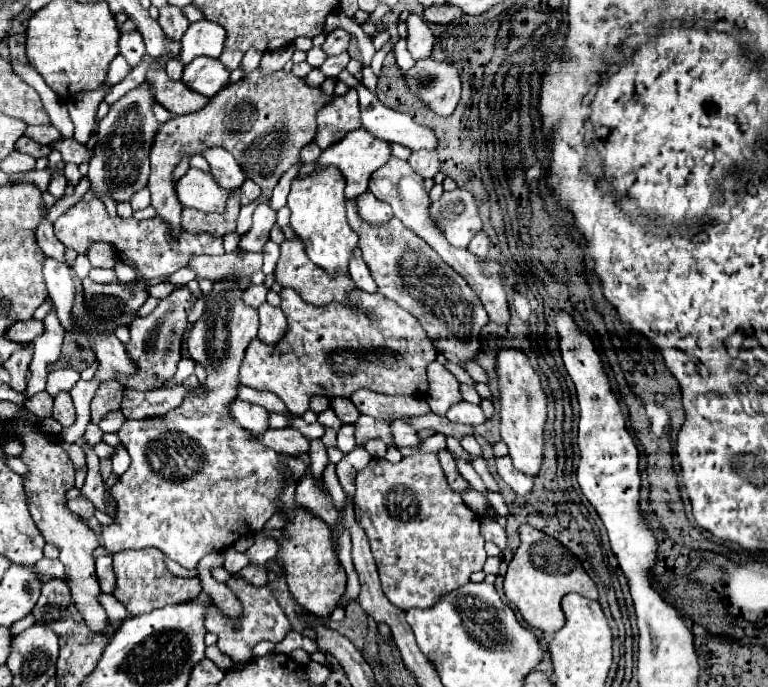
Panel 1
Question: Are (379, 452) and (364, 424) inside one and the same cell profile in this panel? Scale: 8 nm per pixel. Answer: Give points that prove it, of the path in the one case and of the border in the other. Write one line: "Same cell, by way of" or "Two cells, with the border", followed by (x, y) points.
Two cells, with the border (364, 446), (371, 439), (381, 439), (381, 441), (383, 441), (383, 443), (385, 443), (385, 445), (387, 445), (387, 447), (389, 448)

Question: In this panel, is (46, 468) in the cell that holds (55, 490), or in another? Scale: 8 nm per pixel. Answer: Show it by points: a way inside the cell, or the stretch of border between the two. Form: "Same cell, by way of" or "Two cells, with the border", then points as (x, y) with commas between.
Same cell, by way of (57, 482), (51, 477)

